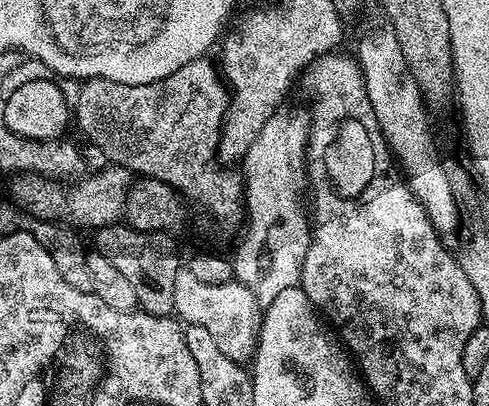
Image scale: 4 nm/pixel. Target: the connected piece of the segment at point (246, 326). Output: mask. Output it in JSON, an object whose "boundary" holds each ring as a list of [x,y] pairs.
{"boundary":[[[181,269],[174,281],[174,312],[185,324],[202,325],[202,329],[210,332],[219,351],[226,353],[230,361],[244,365],[255,356],[256,342],[260,339],[262,305],[254,297],[254,293],[246,289],[246,285],[235,281],[206,285],[197,281],[194,273]]]}

